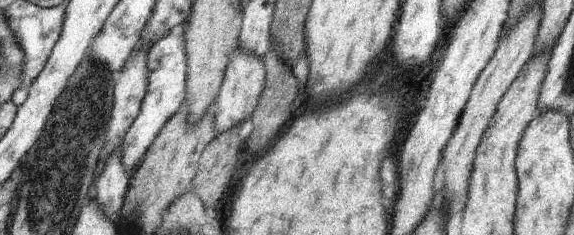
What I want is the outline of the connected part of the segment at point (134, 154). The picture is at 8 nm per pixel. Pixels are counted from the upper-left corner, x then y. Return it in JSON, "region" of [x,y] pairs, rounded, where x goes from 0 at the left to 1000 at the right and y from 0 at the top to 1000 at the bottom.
{"region":[[[322,111],[301,115],[286,166],[267,183],[258,217],[254,396],[247,421],[244,472],[220,562],[209,621],[213,702],[216,702],[221,740],[228,740],[242,706],[254,643],[272,591],[272,574],[296,515],[296,498],[315,468],[322,434],[326,260],[321,128]]]}

